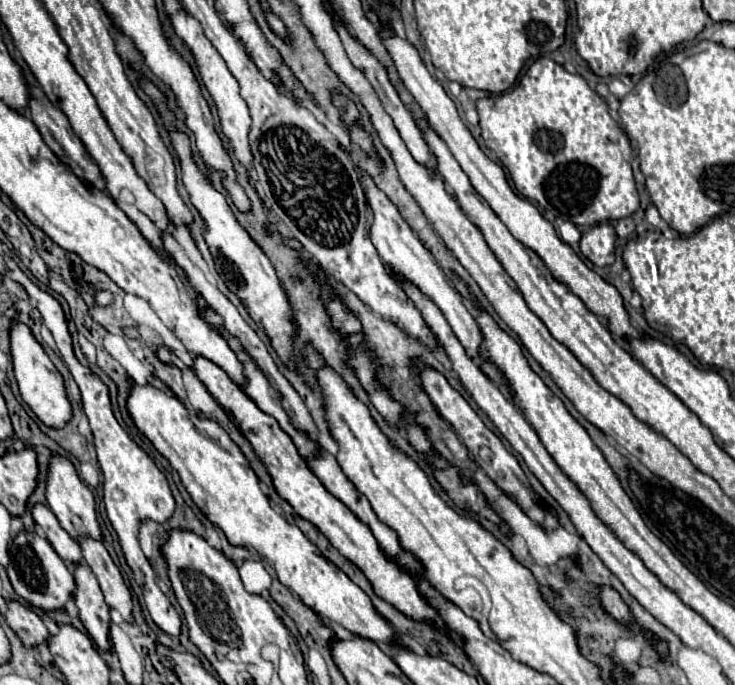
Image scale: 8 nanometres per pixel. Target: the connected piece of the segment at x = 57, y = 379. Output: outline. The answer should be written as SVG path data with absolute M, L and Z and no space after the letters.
M13 322L13 328L11 328L11 358L13 358L15 378L19 382L19 392L23 402L33 410L33 414L45 426L63 428L73 416L71 402L67 400L67 394L65 394L63 378L53 366L53 362L49 360L49 356L45 354L45 350L41 348L41 344L33 338L31 330L21 322Z

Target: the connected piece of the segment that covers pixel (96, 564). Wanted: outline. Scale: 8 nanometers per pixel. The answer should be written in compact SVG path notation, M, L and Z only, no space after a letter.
M81 538L77 542L83 550L83 560L99 580L99 586L103 590L103 596L109 608L117 610L125 622L133 622L131 592L125 586L125 580L119 568L115 566L115 562L111 560L109 552L105 550L105 546L93 538Z

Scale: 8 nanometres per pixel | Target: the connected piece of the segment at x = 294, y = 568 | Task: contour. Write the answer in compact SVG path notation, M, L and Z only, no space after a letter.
M131 384L127 412L135 426L181 476L181 482L191 494L193 502L203 502L203 514L211 524L225 532L231 546L255 548L271 566L275 566L283 586L299 594L311 610L323 612L349 632L373 642L397 638L385 618L373 610L369 596L357 584L353 584L345 572L337 570L337 566L321 556L319 548L311 544L297 526L289 524L271 508L269 498L263 494L259 478L251 470L247 458L215 420L199 418L175 396L167 396L153 384Z

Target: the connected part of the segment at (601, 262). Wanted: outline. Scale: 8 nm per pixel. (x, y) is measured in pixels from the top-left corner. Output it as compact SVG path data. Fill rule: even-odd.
M609 222L589 228L581 238L581 252L597 266L611 266L615 260L615 228Z

